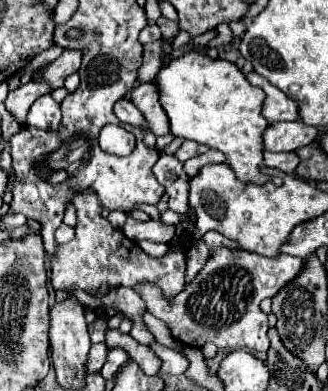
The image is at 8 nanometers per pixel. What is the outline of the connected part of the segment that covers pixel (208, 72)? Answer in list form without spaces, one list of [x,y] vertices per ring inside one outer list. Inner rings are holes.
[[[188,51],[168,61],[154,77],[154,85],[160,105],[170,119],[170,133],[174,137],[192,139],[222,151],[236,179],[242,183],[266,181],[258,171],[262,165],[262,133],[268,127],[268,121],[260,113],[264,93],[260,87],[250,85],[234,63]]]

